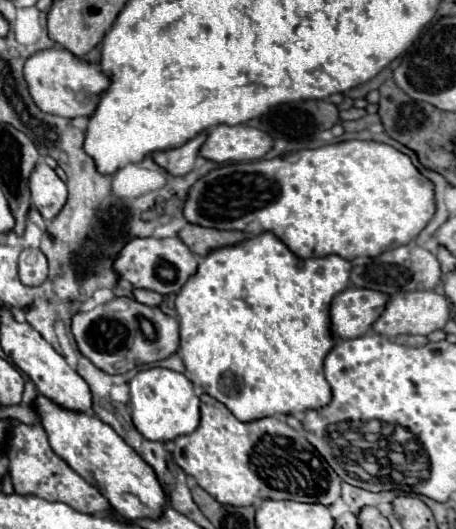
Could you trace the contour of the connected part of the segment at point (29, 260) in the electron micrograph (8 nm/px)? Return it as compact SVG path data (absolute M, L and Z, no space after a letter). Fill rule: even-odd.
M25 248L19 256L19 280L25 286L41 286L47 280L47 258L41 250Z

